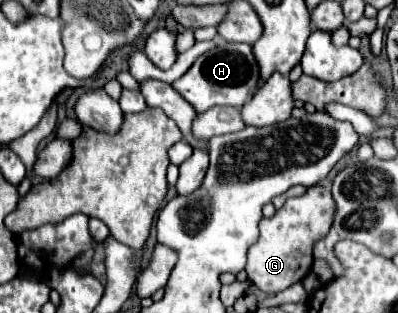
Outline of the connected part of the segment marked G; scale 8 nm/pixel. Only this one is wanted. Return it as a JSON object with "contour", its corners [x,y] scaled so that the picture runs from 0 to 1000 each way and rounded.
{"contour":[[[791,591],[776,597],[756,629],[721,636],[716,655],[681,700],[656,700],[651,712],[656,757],[641,783],[626,789],[616,853],[636,911],[661,936],[691,942],[731,917],[736,904],[751,904],[781,866],[786,776],[827,738],[837,674],[842,642],[832,629],[832,610],[817,591]]]}

